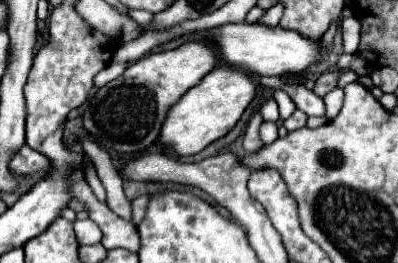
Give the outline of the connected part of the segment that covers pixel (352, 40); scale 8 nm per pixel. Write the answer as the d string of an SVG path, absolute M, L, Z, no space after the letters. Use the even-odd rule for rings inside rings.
M344 18L342 36L344 36L344 52L356 54L358 44L360 44L360 22L356 18Z

